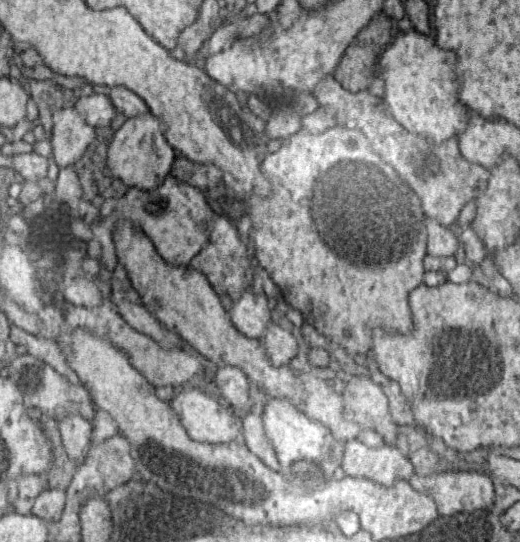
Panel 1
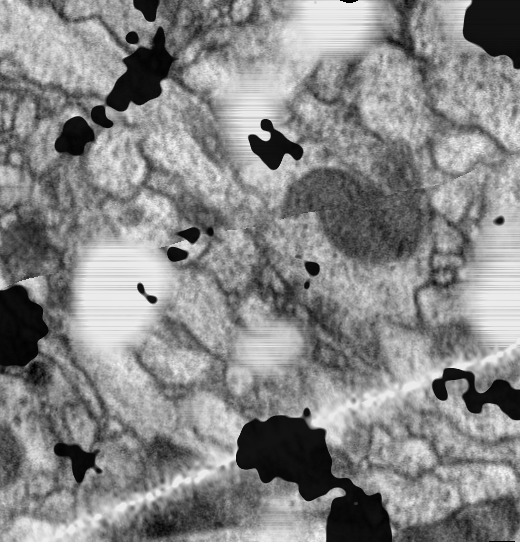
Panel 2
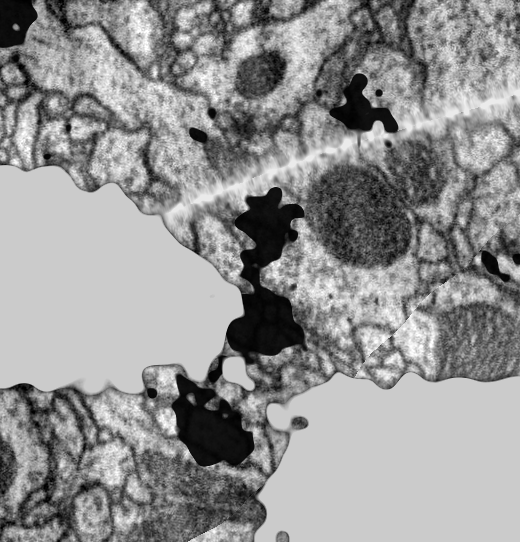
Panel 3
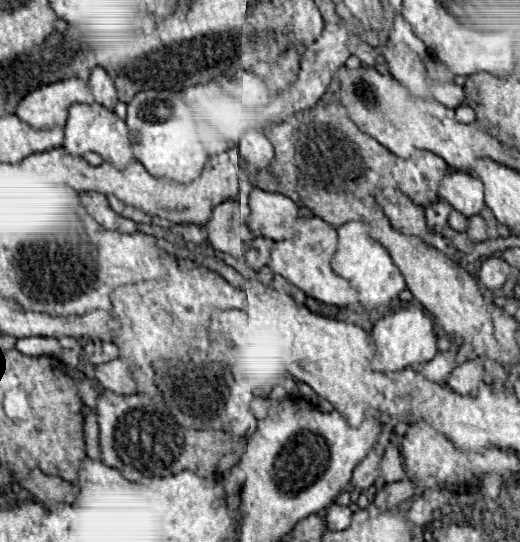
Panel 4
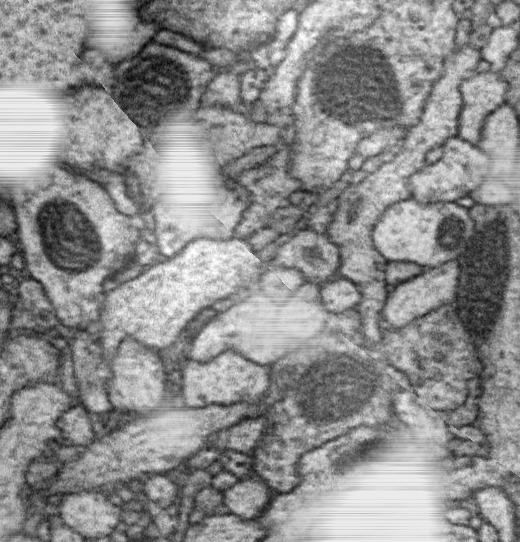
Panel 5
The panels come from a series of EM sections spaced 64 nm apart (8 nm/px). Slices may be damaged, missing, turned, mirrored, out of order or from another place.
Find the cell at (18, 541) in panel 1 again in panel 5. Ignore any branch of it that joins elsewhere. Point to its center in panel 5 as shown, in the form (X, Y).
(493, 504)

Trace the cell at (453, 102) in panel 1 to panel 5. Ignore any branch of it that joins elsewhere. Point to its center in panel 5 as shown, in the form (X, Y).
(98, 128)

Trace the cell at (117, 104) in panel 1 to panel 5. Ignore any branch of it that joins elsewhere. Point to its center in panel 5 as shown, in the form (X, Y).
(74, 425)

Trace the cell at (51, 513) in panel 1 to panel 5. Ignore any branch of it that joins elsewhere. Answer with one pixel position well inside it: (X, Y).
(488, 534)

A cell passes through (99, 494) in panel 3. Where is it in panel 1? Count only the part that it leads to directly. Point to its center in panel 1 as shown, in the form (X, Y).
(96, 517)

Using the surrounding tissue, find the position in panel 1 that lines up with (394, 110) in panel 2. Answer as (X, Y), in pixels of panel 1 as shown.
(419, 100)

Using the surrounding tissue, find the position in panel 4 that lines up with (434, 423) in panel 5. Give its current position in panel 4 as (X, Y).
(319, 53)

